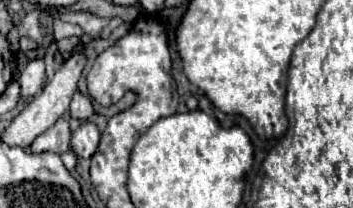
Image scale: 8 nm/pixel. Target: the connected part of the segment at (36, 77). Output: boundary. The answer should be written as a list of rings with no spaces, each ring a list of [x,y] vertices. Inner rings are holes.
[[[43,59],[29,61],[19,75],[19,83],[21,83],[23,101],[27,97],[35,97],[45,85],[45,63],[43,63]]]

